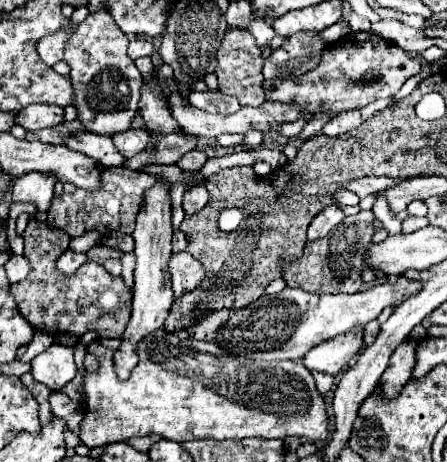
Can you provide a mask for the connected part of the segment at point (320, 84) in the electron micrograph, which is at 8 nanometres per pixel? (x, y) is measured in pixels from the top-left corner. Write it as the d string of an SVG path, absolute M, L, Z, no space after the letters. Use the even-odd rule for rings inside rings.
M350 32L324 50L324 58L316 70L294 80L264 80L264 94L268 102L298 104L310 114L314 114L316 108L344 112L362 108L378 98L394 96L400 86L420 70L420 62L410 60L396 44L372 32Z

